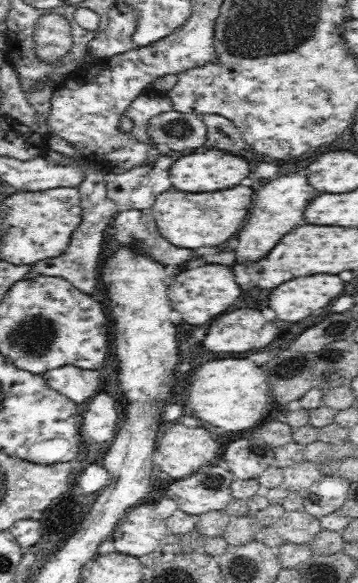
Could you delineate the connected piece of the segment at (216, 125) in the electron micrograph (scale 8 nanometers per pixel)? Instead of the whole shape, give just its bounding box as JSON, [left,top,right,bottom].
[203,113,249,153]

